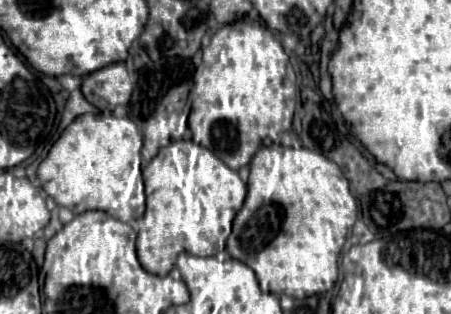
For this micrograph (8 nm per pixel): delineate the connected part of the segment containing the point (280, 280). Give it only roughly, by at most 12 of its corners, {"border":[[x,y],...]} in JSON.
{"border":[[261,148],[227,252],[275,296],[333,288],[358,207],[309,148]]}

